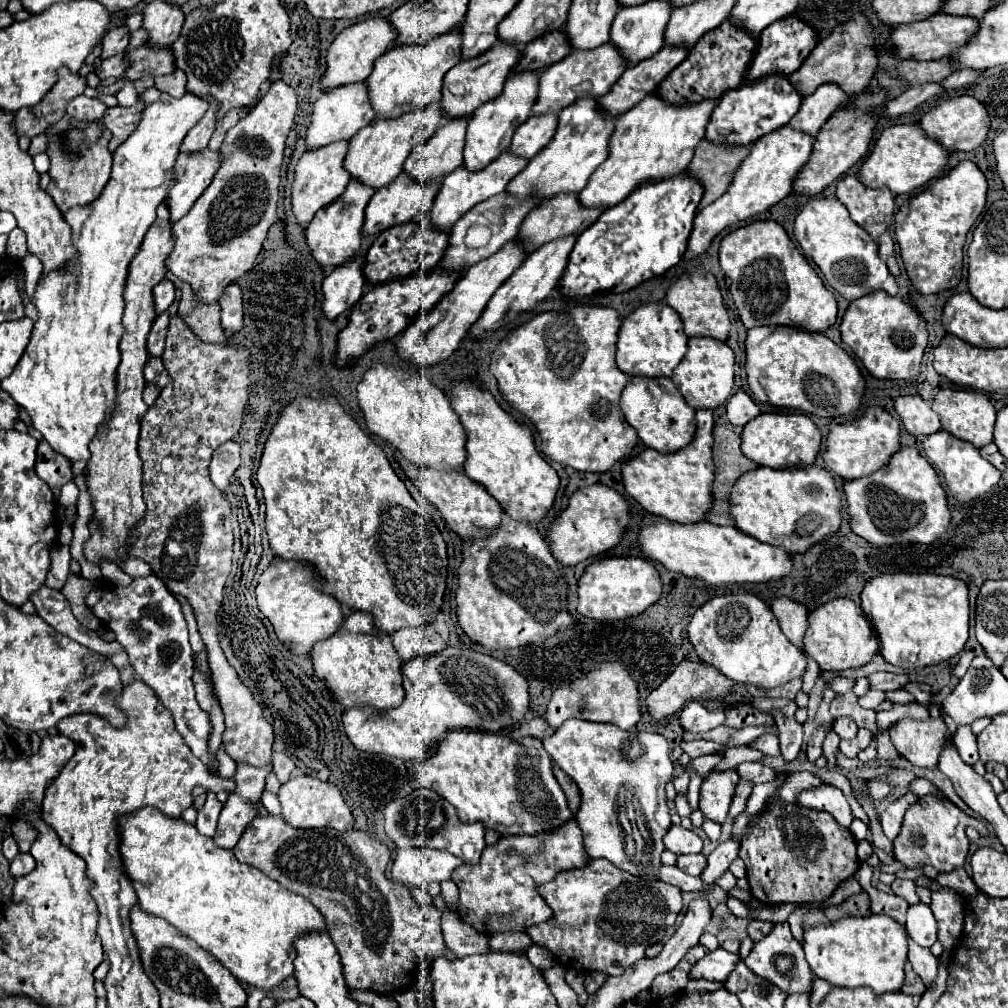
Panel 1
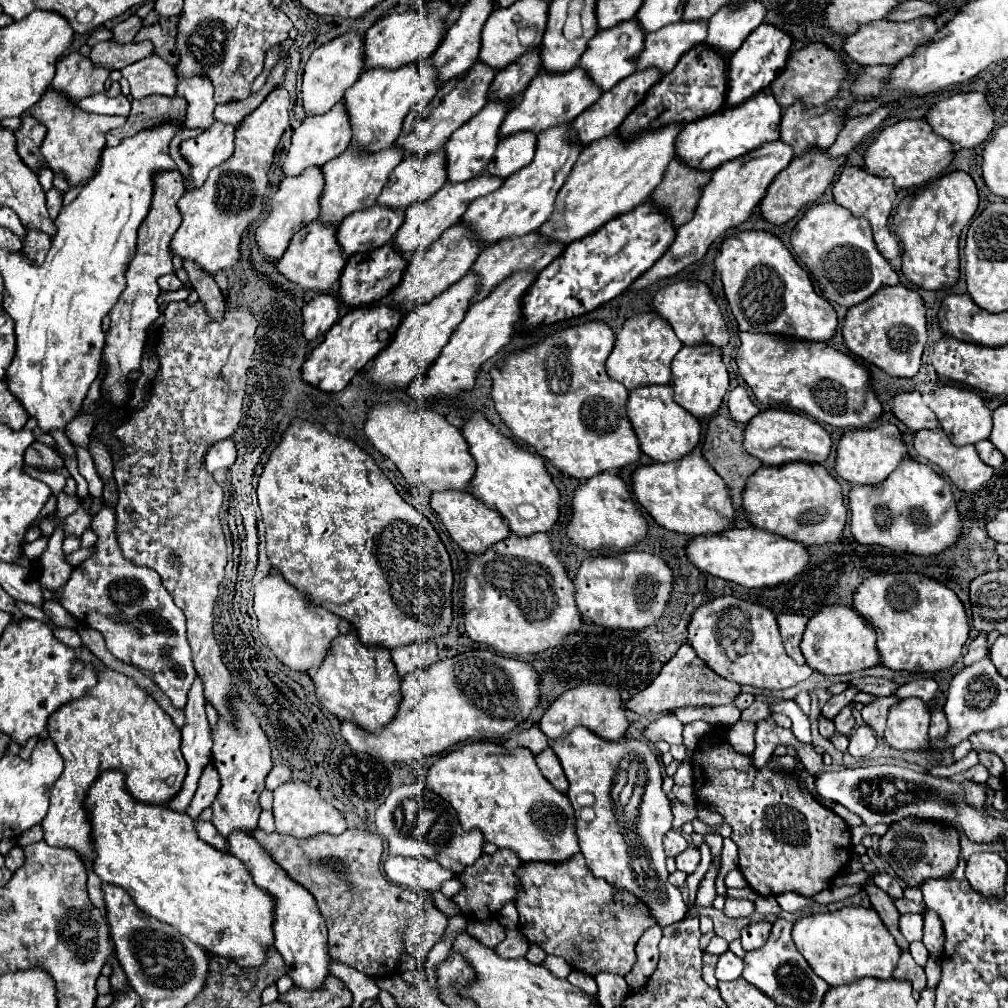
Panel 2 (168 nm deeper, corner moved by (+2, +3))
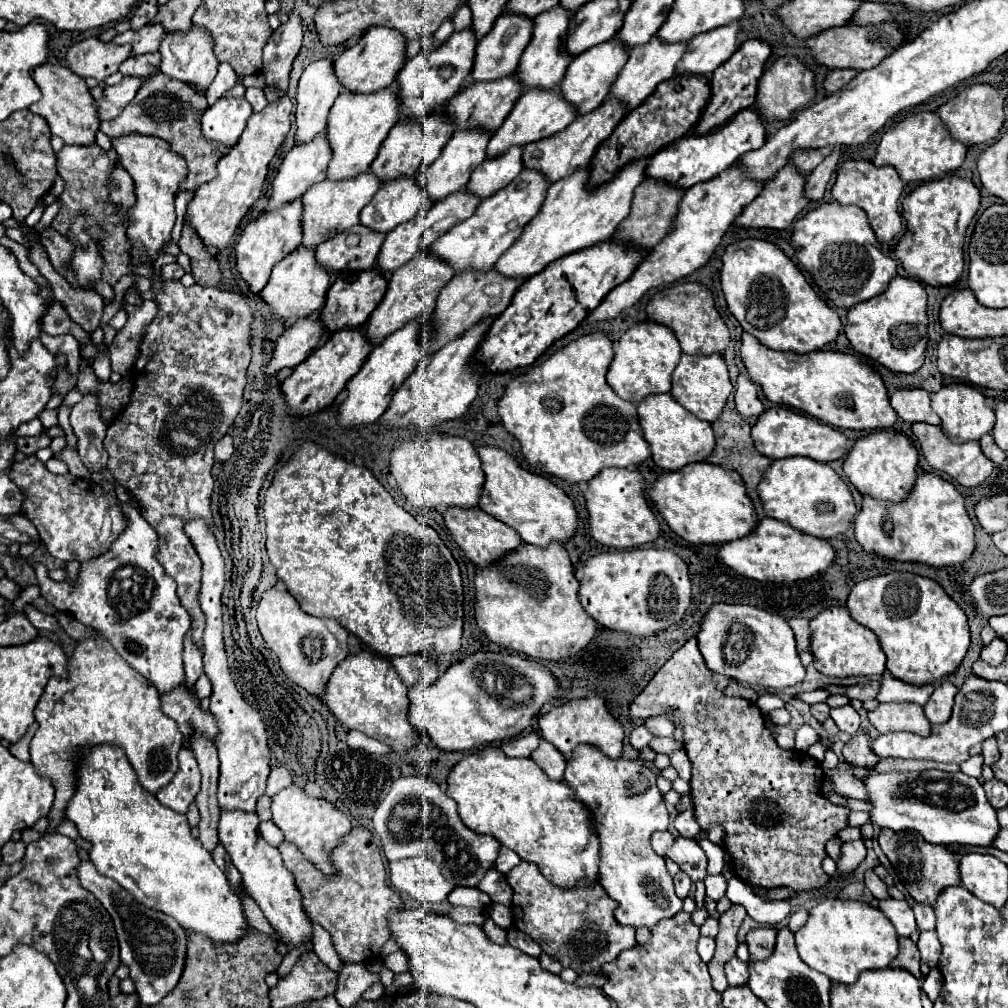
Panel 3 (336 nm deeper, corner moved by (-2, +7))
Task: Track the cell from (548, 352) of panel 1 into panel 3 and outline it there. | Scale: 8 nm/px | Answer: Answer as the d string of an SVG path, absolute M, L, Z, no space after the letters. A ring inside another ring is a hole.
M590 332L568 342L564 348L540 362L540 366L530 368L526 374L514 376L506 384L504 394L498 400L498 414L506 430L520 440L522 454L530 466L576 484L592 480L606 466L632 468L650 456L648 442L644 440L638 424L636 406L616 396L616 392L606 382L606 370L612 358L614 350L610 338L602 332Z

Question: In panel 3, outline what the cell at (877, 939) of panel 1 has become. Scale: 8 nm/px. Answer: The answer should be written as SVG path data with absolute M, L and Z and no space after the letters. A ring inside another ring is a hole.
M826 898L810 908L808 922L794 934L800 958L832 982L852 984L864 970L882 970L898 956L898 936L880 908L864 902Z

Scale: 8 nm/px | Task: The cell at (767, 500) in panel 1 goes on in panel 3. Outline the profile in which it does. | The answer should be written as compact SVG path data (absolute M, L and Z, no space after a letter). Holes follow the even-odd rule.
M804 456L774 460L764 472L758 492L768 518L790 522L792 528L818 538L832 538L846 532L858 512L846 482L828 464Z

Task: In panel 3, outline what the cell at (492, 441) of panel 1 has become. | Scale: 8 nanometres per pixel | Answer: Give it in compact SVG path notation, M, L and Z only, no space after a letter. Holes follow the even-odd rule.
M478 446L478 454L486 476L478 504L480 508L484 508L484 512L496 516L498 520L514 528L528 544L546 546L552 540L562 542L574 536L578 520L574 504L566 496L566 492L560 490L550 478L528 472L510 452L498 446Z

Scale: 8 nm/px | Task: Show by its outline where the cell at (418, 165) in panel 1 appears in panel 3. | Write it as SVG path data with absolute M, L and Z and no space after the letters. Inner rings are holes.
M398 176L380 186L376 196L360 212L360 220L372 230L390 232L430 206L432 202L420 184L416 184L416 176Z

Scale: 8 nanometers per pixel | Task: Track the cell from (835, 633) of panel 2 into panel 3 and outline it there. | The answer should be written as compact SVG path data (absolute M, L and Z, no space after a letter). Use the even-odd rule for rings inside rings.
M832 606L822 610L810 622L810 630L810 650L814 654L814 668L824 676L876 676L886 670L886 656L880 648L878 636L870 628L856 624L856 620L852 620L844 606Z

